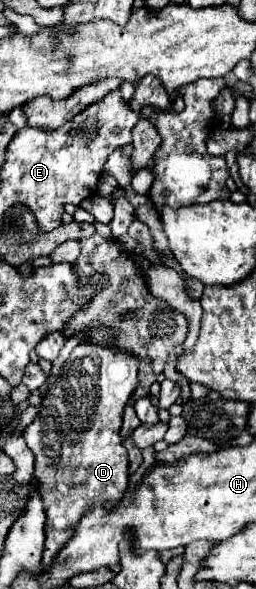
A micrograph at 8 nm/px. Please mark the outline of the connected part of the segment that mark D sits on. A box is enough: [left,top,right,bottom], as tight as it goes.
[22,344,138,568]

